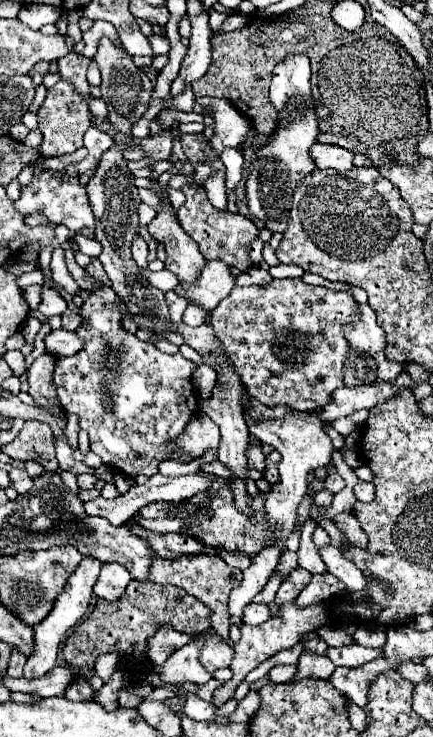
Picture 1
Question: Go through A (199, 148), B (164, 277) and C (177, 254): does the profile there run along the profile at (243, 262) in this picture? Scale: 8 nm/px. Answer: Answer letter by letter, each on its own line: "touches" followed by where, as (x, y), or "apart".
A: touches (195, 184)
B: apart
C: touches (190, 237)

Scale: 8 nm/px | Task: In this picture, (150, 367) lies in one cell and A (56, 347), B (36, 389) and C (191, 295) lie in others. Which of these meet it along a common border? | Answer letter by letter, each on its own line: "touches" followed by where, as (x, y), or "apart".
A: touches (78, 351)
B: touches (55, 384)
C: apart

